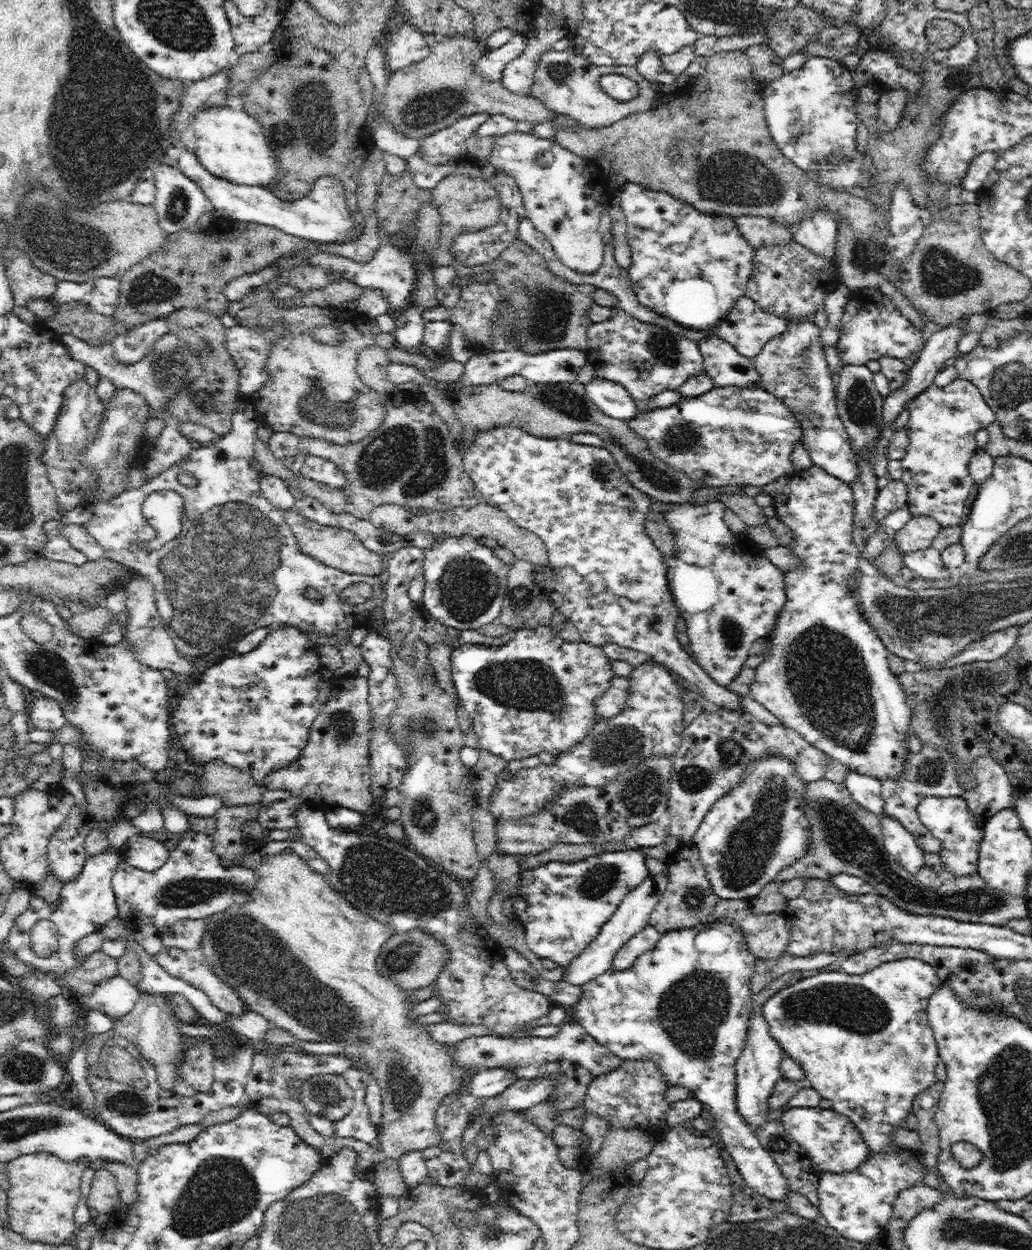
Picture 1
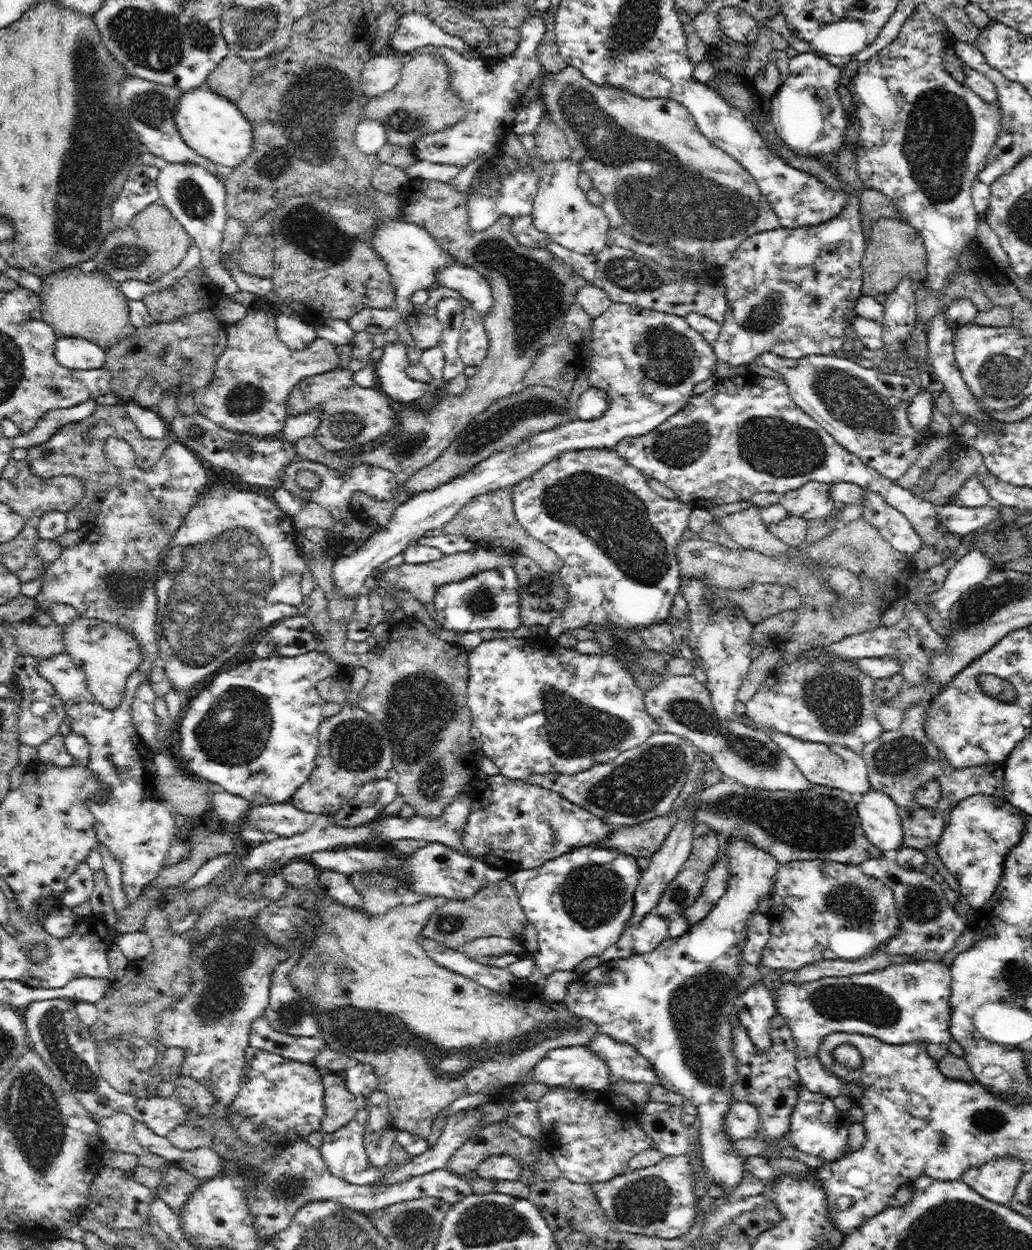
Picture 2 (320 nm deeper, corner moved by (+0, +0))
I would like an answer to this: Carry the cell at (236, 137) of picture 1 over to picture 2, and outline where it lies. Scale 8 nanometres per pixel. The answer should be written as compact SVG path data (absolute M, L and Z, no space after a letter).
M202 86L186 92L178 100L174 123L180 137L190 149L214 164L235 169L252 151L254 142L252 123L244 117L237 104Z

